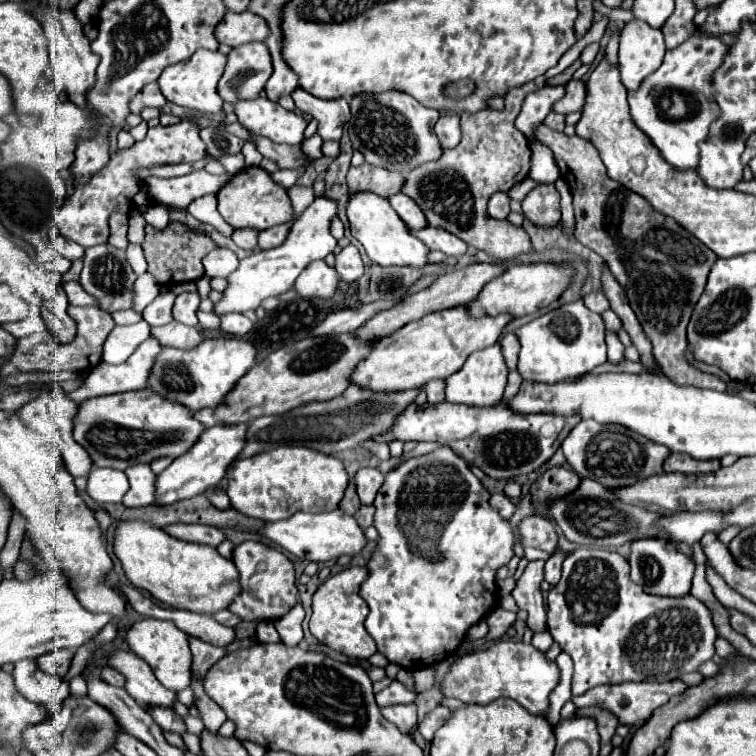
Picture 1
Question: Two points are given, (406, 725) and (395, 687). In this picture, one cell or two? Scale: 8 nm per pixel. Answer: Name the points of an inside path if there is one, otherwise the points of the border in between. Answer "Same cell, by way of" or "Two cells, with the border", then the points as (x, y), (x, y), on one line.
Two cells, with the border (380, 708), (388, 707), (391, 705), (404, 705), (415, 702)

